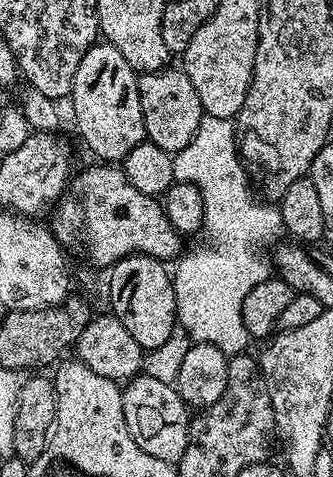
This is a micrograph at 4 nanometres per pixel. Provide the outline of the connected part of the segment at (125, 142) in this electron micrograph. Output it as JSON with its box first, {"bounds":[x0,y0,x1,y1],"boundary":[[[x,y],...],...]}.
{"bounds":[70,41,146,161],"boundary":[[[107,41],[97,42],[82,57],[78,73],[74,73],[74,85],[70,96],[72,115],[76,118],[76,131],[80,139],[97,155],[100,161],[123,161],[134,145],[145,142],[146,125],[142,121],[142,101],[138,97],[138,73]]]}

